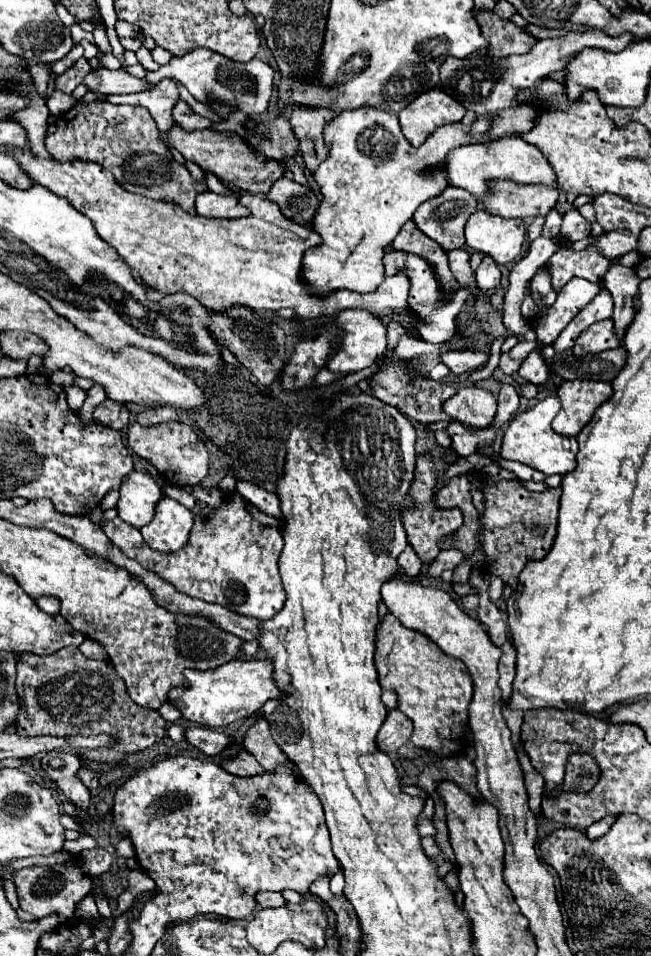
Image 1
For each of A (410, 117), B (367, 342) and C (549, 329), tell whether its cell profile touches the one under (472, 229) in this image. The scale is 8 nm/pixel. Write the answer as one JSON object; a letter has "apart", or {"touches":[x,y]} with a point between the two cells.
{"A":"apart","B":"apart","C":"apart"}

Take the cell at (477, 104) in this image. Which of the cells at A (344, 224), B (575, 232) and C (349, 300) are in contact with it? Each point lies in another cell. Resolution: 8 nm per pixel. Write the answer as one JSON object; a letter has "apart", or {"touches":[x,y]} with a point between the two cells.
{"A":{"touches":[495,110]},"B":"apart","C":"apart"}

